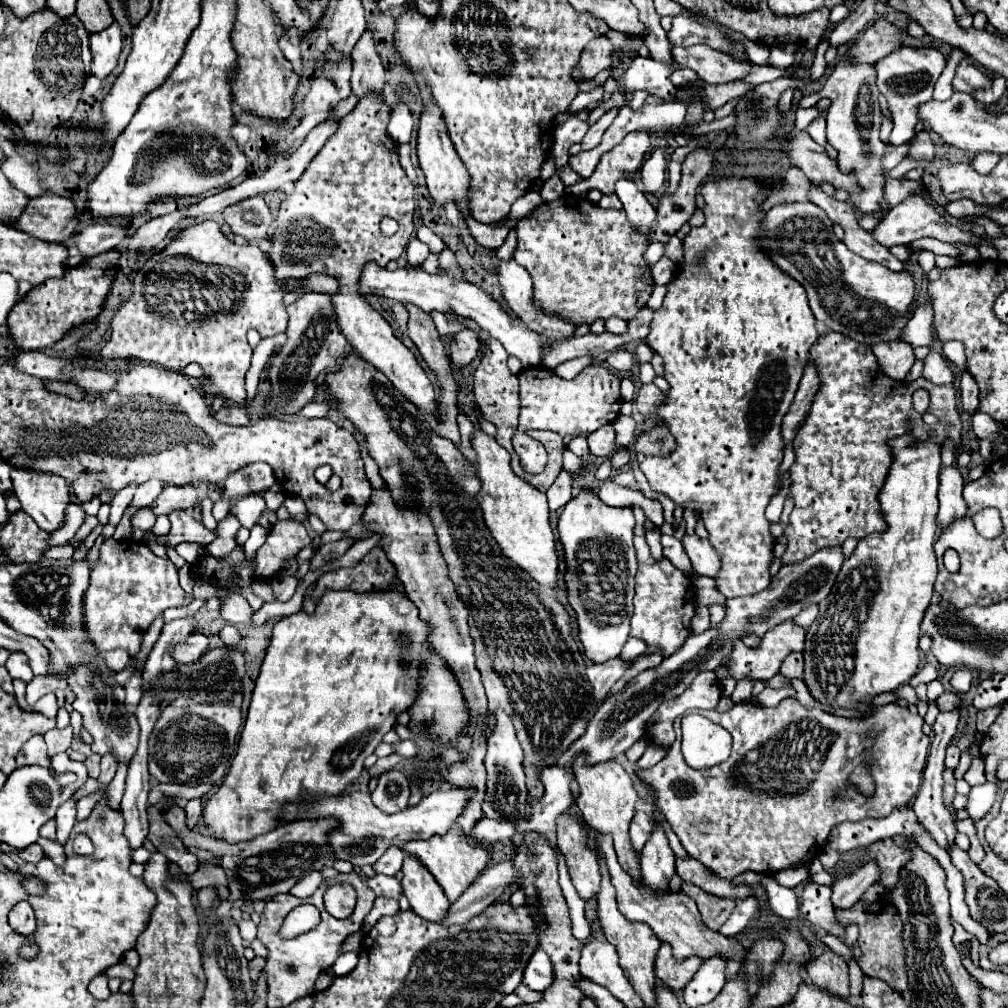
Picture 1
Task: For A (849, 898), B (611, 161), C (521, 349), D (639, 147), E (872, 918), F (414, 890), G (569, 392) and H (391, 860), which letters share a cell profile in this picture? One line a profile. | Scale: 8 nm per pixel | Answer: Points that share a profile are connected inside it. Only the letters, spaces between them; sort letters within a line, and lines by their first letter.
A
B D
C
E
F
G
H

